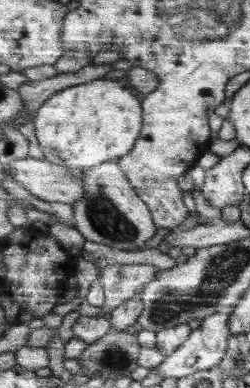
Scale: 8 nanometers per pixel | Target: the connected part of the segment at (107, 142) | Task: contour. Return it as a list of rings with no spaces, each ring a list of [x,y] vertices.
[[[97,79],[97,81],[75,85],[59,91],[57,95],[45,102],[34,121],[42,156],[46,160],[67,167],[76,173],[126,158],[134,151],[138,140],[142,137],[143,103],[145,101],[138,99],[137,96],[133,95],[131,89],[127,89],[123,80]]]

